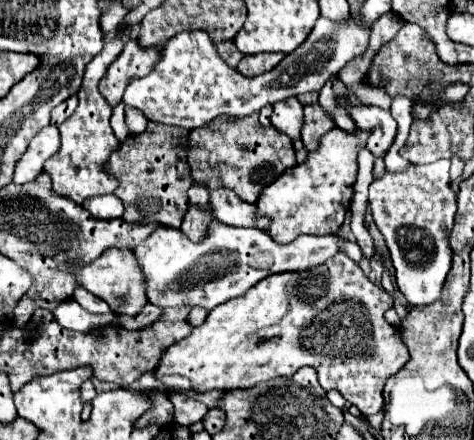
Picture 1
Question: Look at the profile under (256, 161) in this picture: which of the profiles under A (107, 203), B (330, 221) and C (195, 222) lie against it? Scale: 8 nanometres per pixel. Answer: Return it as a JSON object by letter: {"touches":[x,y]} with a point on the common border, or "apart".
{"A":"apart","B":{"touches":[273,181]},"C":"apart"}

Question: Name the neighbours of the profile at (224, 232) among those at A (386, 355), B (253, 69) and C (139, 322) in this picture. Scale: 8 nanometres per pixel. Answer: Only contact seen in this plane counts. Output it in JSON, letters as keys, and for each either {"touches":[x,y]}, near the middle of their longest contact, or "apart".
{"A":{"touches":[285,272]},"B":"apart","C":{"touches":[155,305]}}

